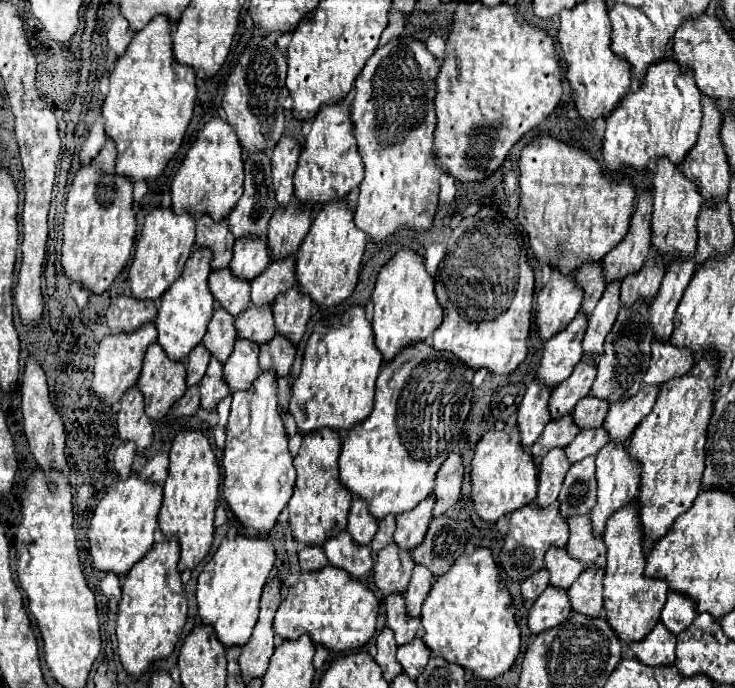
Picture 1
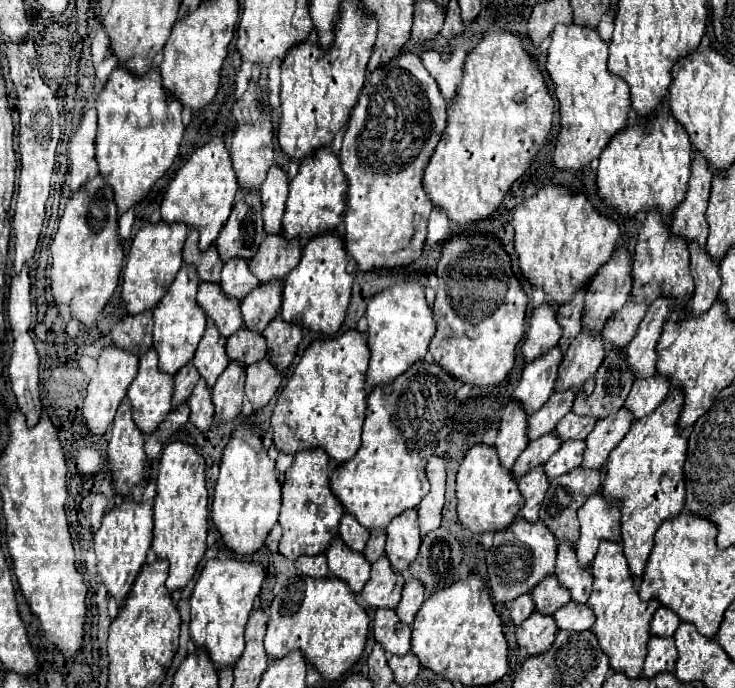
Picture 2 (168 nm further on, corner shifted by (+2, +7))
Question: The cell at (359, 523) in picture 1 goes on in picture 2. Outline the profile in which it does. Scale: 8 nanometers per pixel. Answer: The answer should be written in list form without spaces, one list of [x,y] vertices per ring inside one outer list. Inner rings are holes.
[[[345,512],[341,518],[341,528],[339,528],[339,536],[345,540],[345,544],[349,548],[353,548],[355,552],[363,552],[367,540],[369,540],[369,530],[363,528],[353,514]]]

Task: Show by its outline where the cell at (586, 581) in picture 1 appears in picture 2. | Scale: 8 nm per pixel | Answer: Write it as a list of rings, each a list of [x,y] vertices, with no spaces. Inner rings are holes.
[[[573,600],[565,604],[563,608],[557,610],[555,614],[557,626],[559,628],[569,628],[569,630],[589,630],[595,624],[595,614],[589,604],[575,604]]]

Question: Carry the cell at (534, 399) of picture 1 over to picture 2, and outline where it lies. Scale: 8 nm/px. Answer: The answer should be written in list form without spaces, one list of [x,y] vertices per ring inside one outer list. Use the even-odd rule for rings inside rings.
[[[511,400],[503,412],[499,436],[495,442],[499,460],[505,468],[513,468],[517,456],[529,444],[527,422],[529,422],[529,414],[525,412],[523,404],[519,404],[519,400]]]

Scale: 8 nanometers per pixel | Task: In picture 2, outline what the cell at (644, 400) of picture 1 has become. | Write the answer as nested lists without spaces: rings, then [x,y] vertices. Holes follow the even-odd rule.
[[[621,408],[619,412],[609,414],[603,420],[597,420],[593,432],[585,440],[587,442],[587,450],[585,450],[581,466],[599,470],[607,462],[611,450],[629,432],[633,420],[635,418],[633,418],[633,412],[629,408]]]

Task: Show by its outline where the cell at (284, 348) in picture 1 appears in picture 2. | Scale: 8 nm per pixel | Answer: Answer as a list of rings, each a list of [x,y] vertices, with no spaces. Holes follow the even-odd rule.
[[[263,358],[259,364],[247,366],[245,396],[255,412],[273,398],[281,382],[283,382],[283,372],[277,372],[277,368],[269,358]]]

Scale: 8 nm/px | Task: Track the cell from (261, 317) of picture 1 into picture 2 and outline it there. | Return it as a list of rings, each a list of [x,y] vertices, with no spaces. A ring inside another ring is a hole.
[[[243,326],[233,336],[227,338],[227,354],[229,360],[253,364],[267,356],[267,344],[265,336],[261,332],[251,332],[251,328]]]

